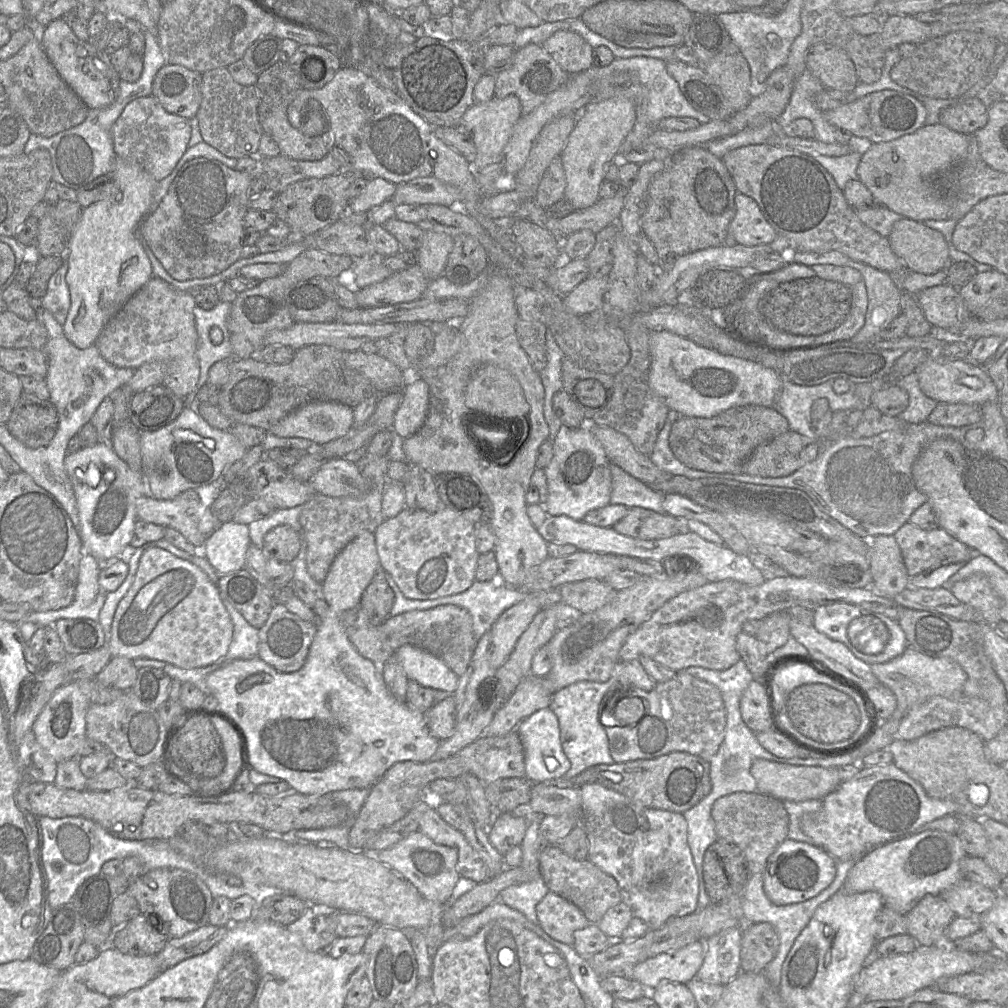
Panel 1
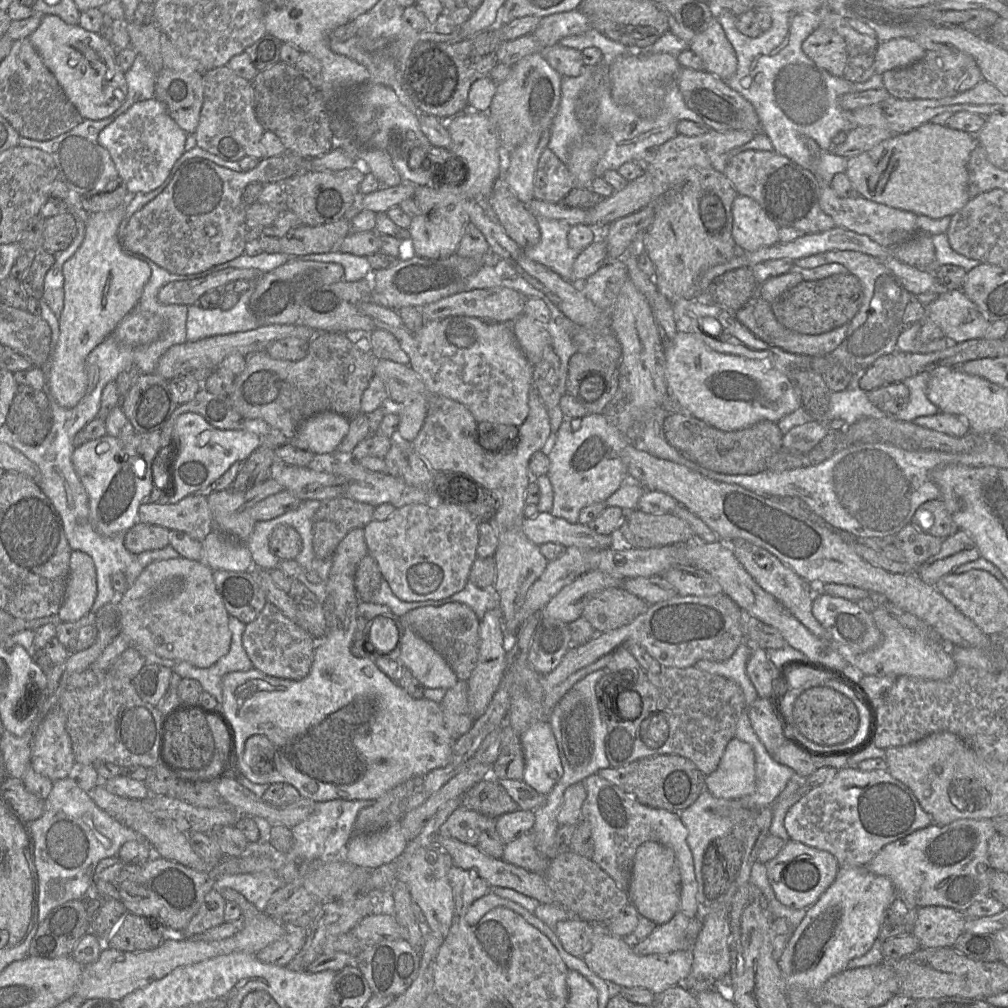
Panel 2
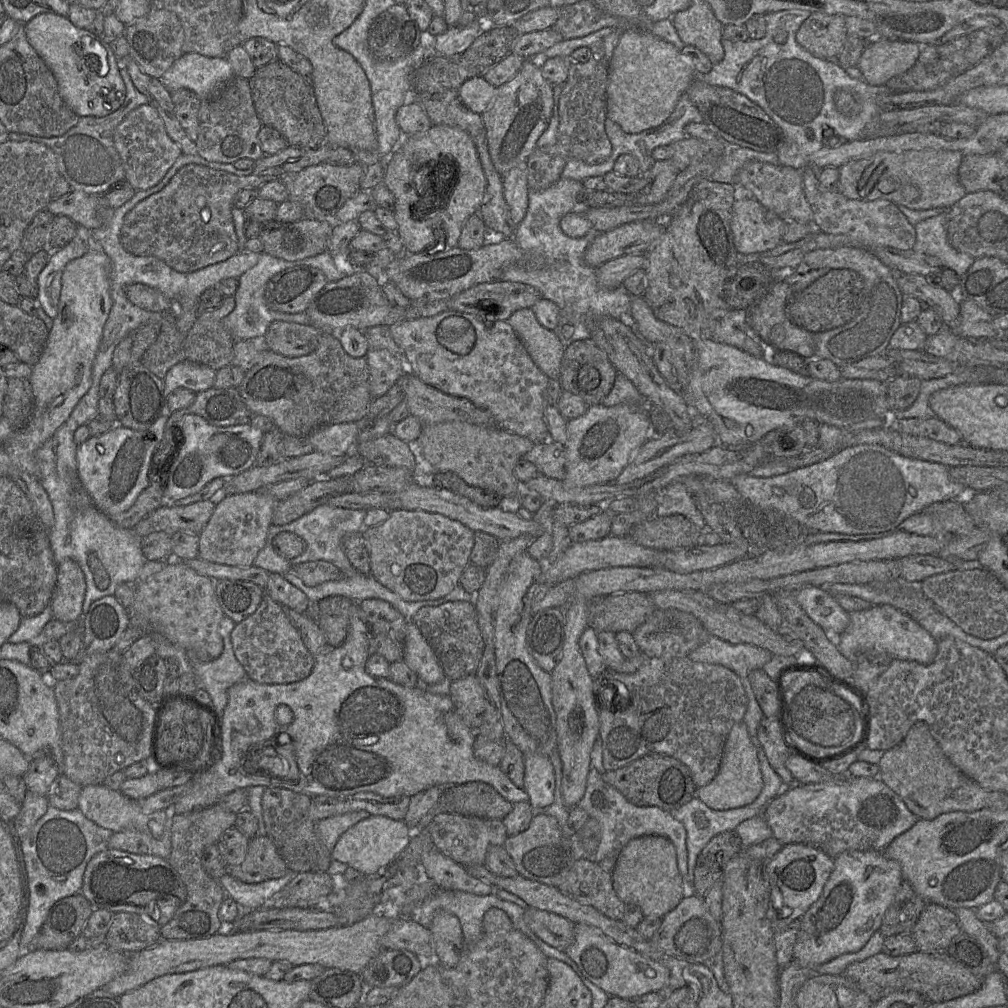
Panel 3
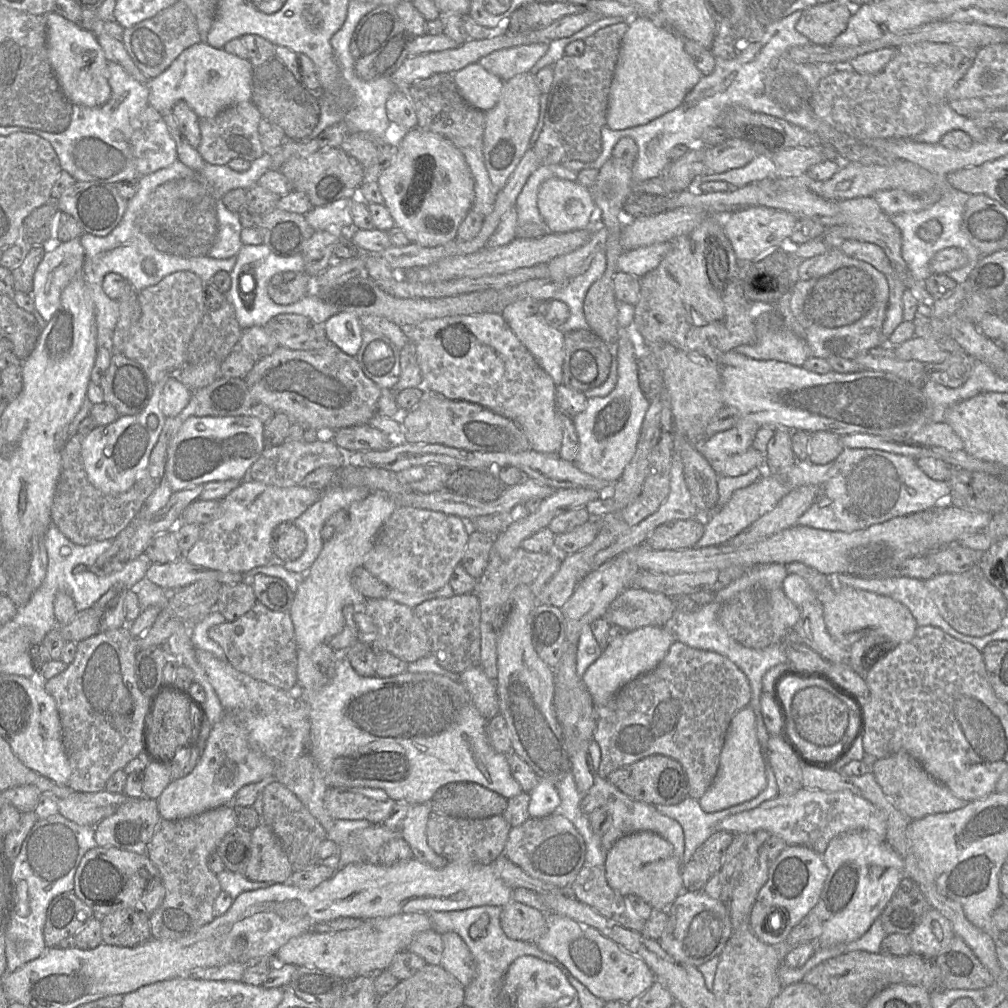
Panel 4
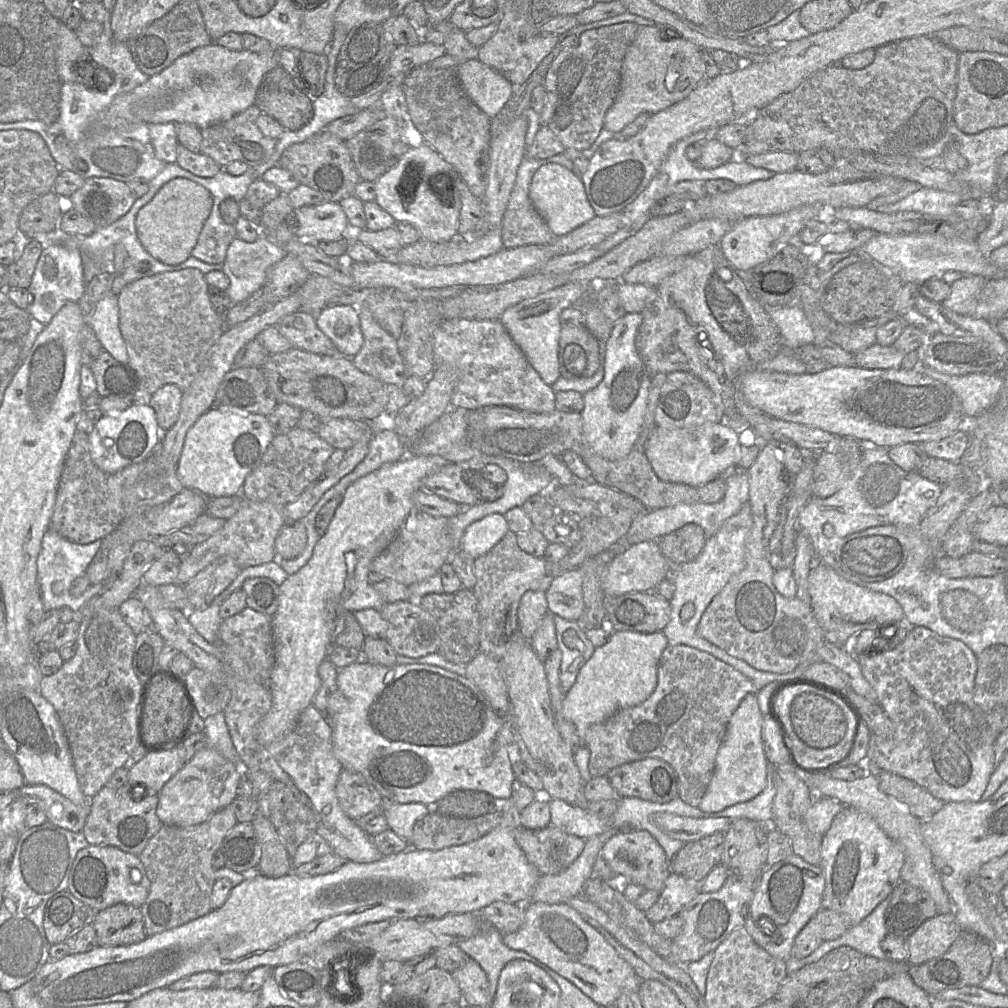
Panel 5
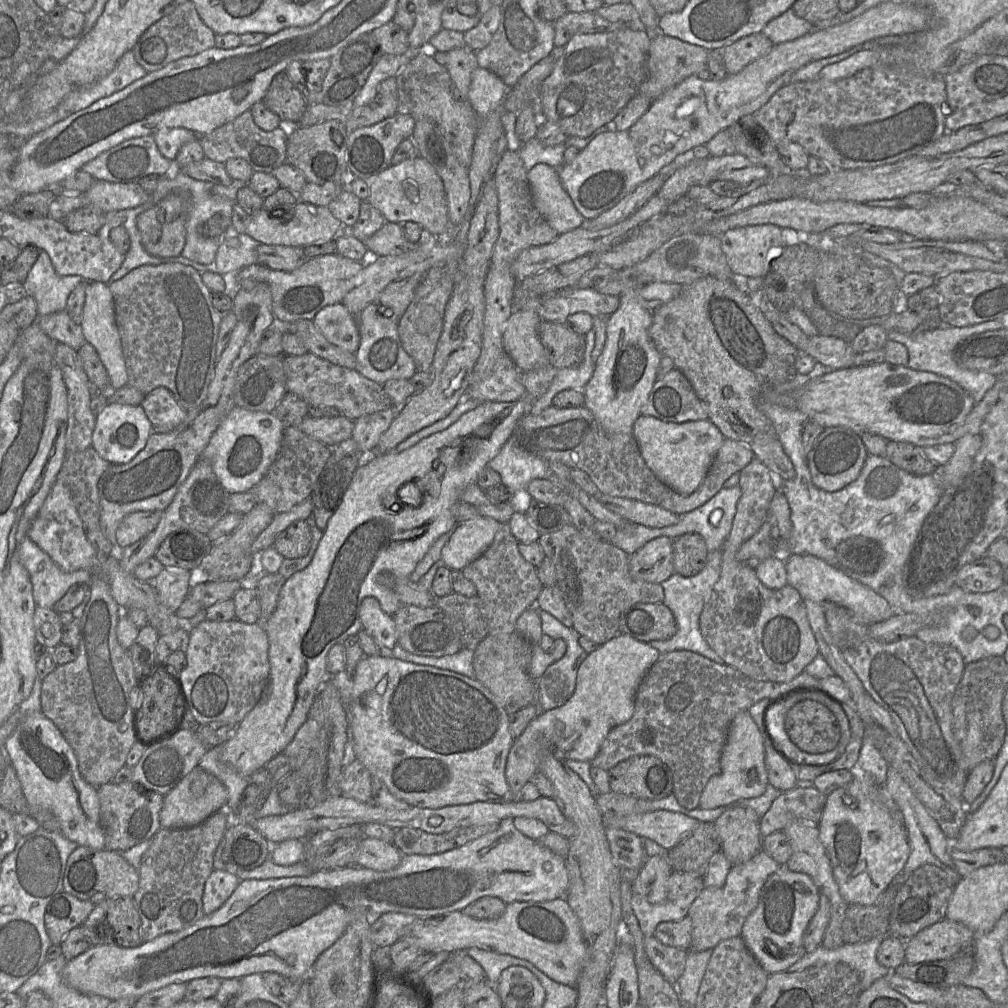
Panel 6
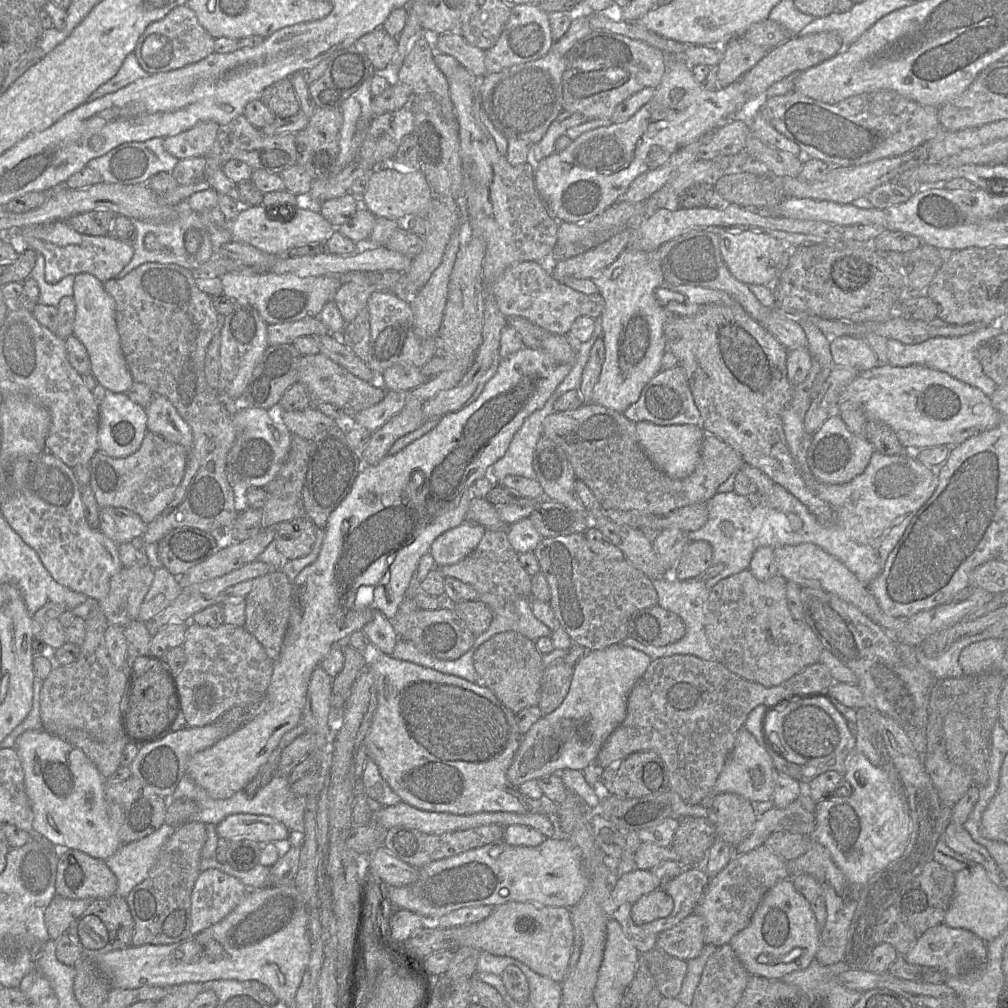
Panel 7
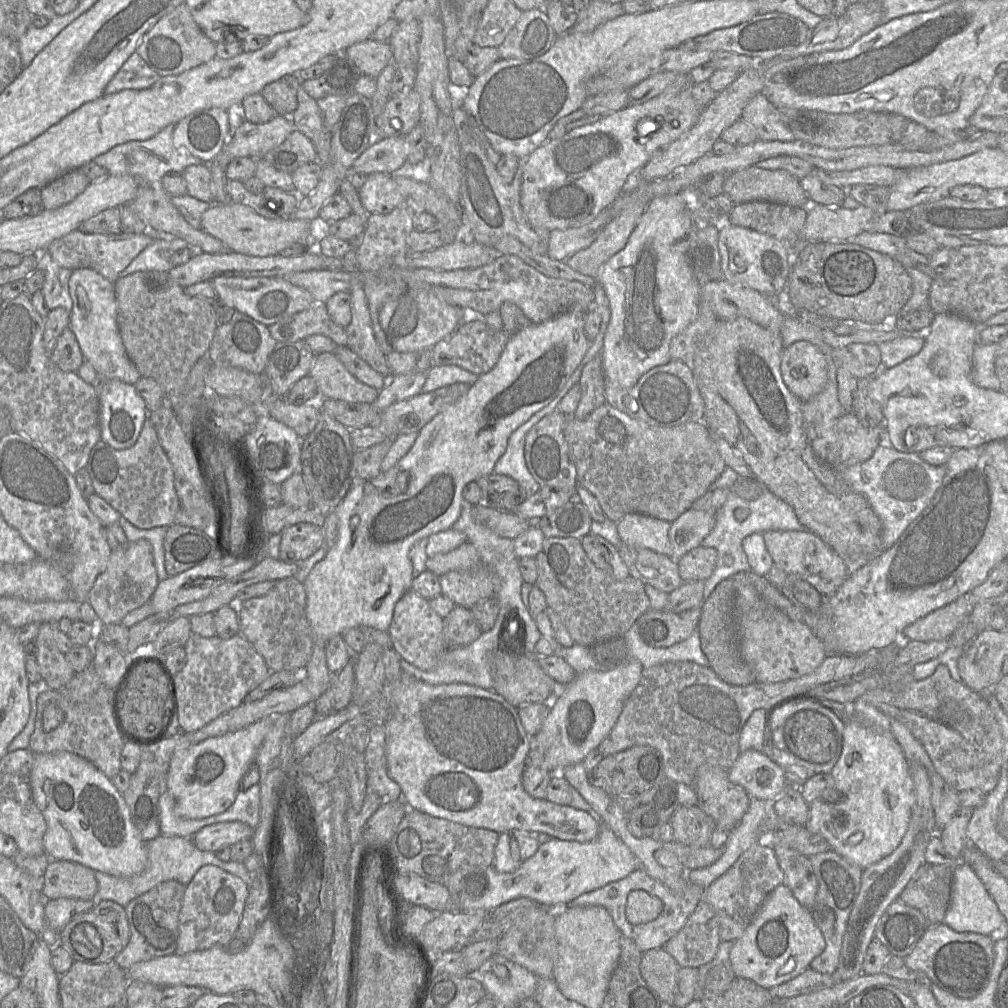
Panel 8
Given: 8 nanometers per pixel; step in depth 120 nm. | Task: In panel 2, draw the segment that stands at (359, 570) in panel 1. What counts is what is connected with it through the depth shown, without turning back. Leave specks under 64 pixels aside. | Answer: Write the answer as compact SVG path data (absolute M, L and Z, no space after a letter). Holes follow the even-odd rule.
M355 528L355 529L351 530L350 532L348 532L348 534L342 539L342 541L337 546L334 554L332 555L332 565L331 565L331 568L330 568L328 582L327 582L327 597L326 597L325 602L323 603L325 610L326 610L328 629L327 629L327 632L326 632L324 637L322 637L320 639L315 639L315 640L317 640L317 642L316 642L316 647L315 647L315 651L314 651L311 669L310 669L309 673L304 678L302 678L300 680L276 678L276 677L265 675L255 668L252 668L248 671L231 672L231 673L226 674L223 677L223 680L222 680L222 703L221 703L221 706L219 706L219 707L225 713L225 715L230 720L230 722L231 722L233 728L234 728L237 759L242 759L242 752L245 752L246 741L249 737L251 737L253 735L263 735L263 736L265 736L268 740L270 740L273 743L273 745L275 747L274 769L272 771L270 771L270 772L260 772L261 769L257 769L257 768L253 767L255 777L268 778L269 782L254 781L254 780L248 778L241 769L239 769L239 771L236 773L236 779L237 779L237 776L240 775L240 776L246 777L248 780L250 780L251 782L253 782L255 784L271 785L271 784L274 784L274 783L287 783L287 784L292 785L294 788L296 788L297 791L300 793L302 798L311 799L314 802L324 802L324 801L329 801L329 800L334 800L334 799L375 801L379 797L381 797L382 795L387 793L389 790L391 790L394 787L402 784L403 782L405 782L405 781L407 781L411 778L424 778L433 769L441 768L441 767L444 767L445 765L448 764L448 762L451 758L452 748L453 748L453 744L454 744L455 740L453 739L453 737L451 736L451 734L449 733L449 731L446 727L440 703L437 703L437 702L432 701L432 700L428 700L425 697L424 698L414 698L414 697L410 696L404 689L402 689L398 685L397 682L391 680L385 673L383 673L376 666L374 661L372 661L370 658L356 657L352 654L352 651L351 651L352 639L353 639L353 635L354 635L354 632L355 632L355 629L356 629L356 615L357 615L357 609L358 609L358 606L359 606L359 603L360 603L360 599L359 599L359 596L357 594L356 587L355 587L355 574L356 574L356 570L357 570L357 566L358 566L359 562L367 554L368 554L368 548L367 548L367 544L366 544L366 541L365 541L364 528Z

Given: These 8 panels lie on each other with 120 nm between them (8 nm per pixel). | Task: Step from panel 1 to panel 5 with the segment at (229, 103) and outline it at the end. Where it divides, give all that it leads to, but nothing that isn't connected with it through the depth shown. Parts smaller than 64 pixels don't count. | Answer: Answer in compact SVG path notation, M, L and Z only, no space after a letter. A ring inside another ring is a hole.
M252 105L231 119L200 129L202 141L200 153L212 158L222 168L233 161L241 161L249 167L266 163L274 153L277 139L265 136L256 125L256 120L262 112Z

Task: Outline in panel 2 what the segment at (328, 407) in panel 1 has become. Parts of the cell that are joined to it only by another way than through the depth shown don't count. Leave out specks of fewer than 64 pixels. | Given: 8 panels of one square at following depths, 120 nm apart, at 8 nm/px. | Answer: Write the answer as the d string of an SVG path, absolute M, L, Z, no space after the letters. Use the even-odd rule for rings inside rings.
M325 411L305 420L297 437L308 444L314 454L334 454L349 431L350 419Z

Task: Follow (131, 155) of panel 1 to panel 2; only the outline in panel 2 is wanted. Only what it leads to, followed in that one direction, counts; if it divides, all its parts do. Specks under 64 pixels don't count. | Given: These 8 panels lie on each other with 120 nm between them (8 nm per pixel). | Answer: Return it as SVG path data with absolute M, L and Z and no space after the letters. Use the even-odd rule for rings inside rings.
M157 98L139 101L104 128L98 137L115 164L130 194L147 193L168 177L175 162L185 152L187 133L172 119Z

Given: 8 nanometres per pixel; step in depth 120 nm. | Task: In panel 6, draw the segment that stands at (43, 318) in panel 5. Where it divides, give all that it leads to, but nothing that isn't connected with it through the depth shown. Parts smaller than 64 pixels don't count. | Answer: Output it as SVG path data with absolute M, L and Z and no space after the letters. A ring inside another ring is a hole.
M40 249L24 282L24 288L36 300L39 317L65 310L70 293L82 281L78 275L58 275L48 253Z

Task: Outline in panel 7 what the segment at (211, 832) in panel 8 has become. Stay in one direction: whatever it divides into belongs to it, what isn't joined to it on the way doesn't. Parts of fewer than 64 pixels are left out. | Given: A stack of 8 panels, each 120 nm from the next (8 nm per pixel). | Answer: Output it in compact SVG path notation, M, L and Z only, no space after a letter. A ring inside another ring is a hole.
M233 814L216 825L220 839L250 839L259 843L286 845L291 832L279 820L266 815Z

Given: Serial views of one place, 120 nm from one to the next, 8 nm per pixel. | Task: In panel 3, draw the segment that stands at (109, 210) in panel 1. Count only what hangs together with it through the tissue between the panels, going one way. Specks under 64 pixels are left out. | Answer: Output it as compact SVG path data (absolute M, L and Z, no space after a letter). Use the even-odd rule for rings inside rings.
M92 233L89 238L89 250L81 257L71 260L64 268L62 274L62 284L61 284L61 294L58 305L58 312L56 317L53 319L53 326L49 330L47 343L45 349L39 359L39 361L32 367L32 373L29 378L29 382L32 387L33 396L34 396L34 409L29 423L26 427L18 430L14 430L13 433L4 441L2 445L7 455L11 461L22 471L25 471L38 478L38 467L36 463L35 453L39 447L41 447L48 439L50 439L55 431L69 418L74 407L80 401L80 399L86 394L91 385L91 376L92 376L92 365L97 353L99 343L102 338L102 332L105 325L105 322L109 316L109 312L112 307L112 299L110 296L110 273L112 270L112 263L107 254L102 250L98 243L93 240Z

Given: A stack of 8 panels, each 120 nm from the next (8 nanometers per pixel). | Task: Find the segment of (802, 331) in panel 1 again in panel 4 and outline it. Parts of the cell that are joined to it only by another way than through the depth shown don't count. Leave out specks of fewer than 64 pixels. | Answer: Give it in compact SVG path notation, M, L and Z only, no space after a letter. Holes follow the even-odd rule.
M842 267L817 280L804 303L805 315L814 323L835 328L850 325L862 318L872 307L875 286L871 277L856 267Z

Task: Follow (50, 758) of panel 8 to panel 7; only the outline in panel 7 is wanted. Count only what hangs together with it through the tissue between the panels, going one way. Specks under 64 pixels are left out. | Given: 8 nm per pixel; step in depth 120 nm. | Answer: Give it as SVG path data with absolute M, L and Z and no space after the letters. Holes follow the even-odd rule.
M44 729L29 730L21 734L13 747L24 771L25 789L34 814L33 838L44 838L54 847L82 851L89 856L106 861L122 845L119 832L124 820L122 807L106 798L105 779L82 750L63 738Z

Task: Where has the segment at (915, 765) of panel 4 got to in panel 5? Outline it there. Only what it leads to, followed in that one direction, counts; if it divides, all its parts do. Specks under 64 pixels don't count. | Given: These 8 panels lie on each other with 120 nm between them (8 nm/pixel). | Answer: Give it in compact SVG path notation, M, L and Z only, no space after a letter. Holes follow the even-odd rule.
M887 771L880 772L878 782L882 792L905 804L919 820L929 820L945 804L914 781Z

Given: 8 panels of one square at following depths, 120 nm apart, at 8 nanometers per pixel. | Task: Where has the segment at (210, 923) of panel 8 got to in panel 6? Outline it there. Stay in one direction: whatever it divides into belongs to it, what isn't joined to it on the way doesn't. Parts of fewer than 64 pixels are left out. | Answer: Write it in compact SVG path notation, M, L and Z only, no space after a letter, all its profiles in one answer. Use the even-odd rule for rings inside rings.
M214 870L205 882L202 904L204 915L218 910L238 887L239 879L222 870Z

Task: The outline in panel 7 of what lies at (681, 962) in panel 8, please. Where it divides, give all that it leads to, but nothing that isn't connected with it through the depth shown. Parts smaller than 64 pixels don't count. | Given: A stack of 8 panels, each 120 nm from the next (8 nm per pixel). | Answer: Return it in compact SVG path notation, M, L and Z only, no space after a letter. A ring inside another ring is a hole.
M692 913L673 928L659 933L656 947L670 957L689 961L699 956L705 947L705 930L705 920Z

